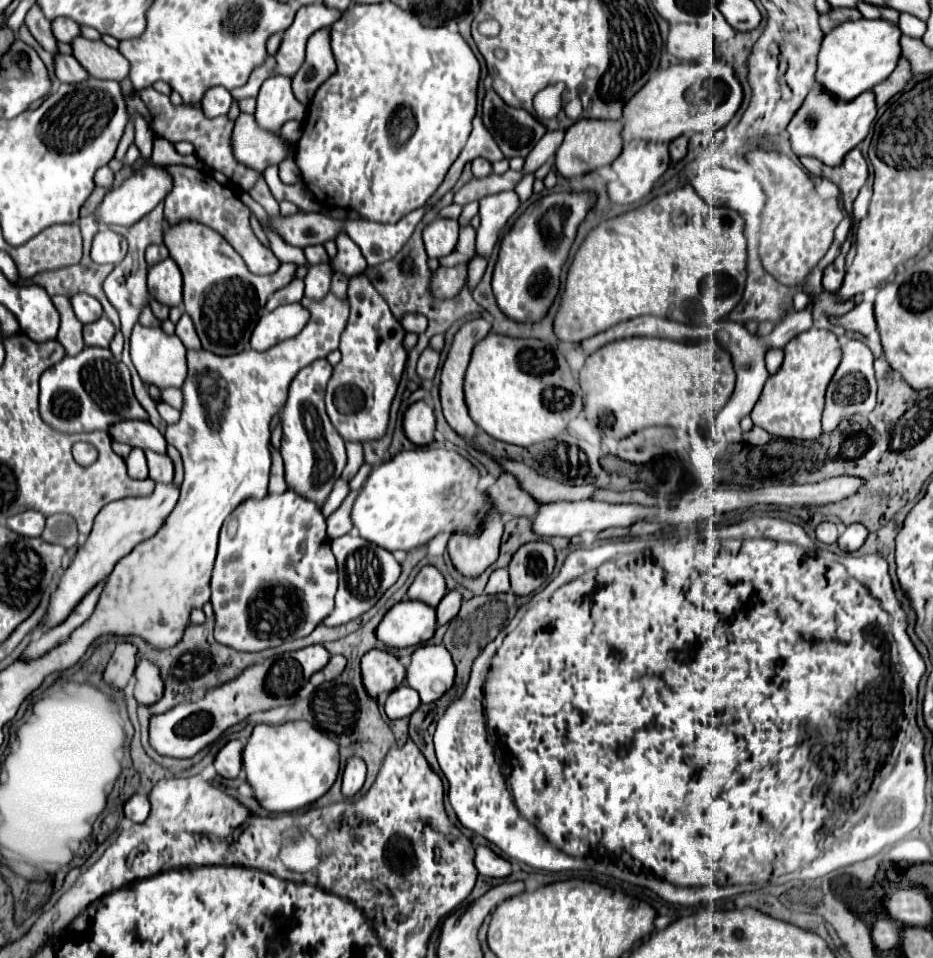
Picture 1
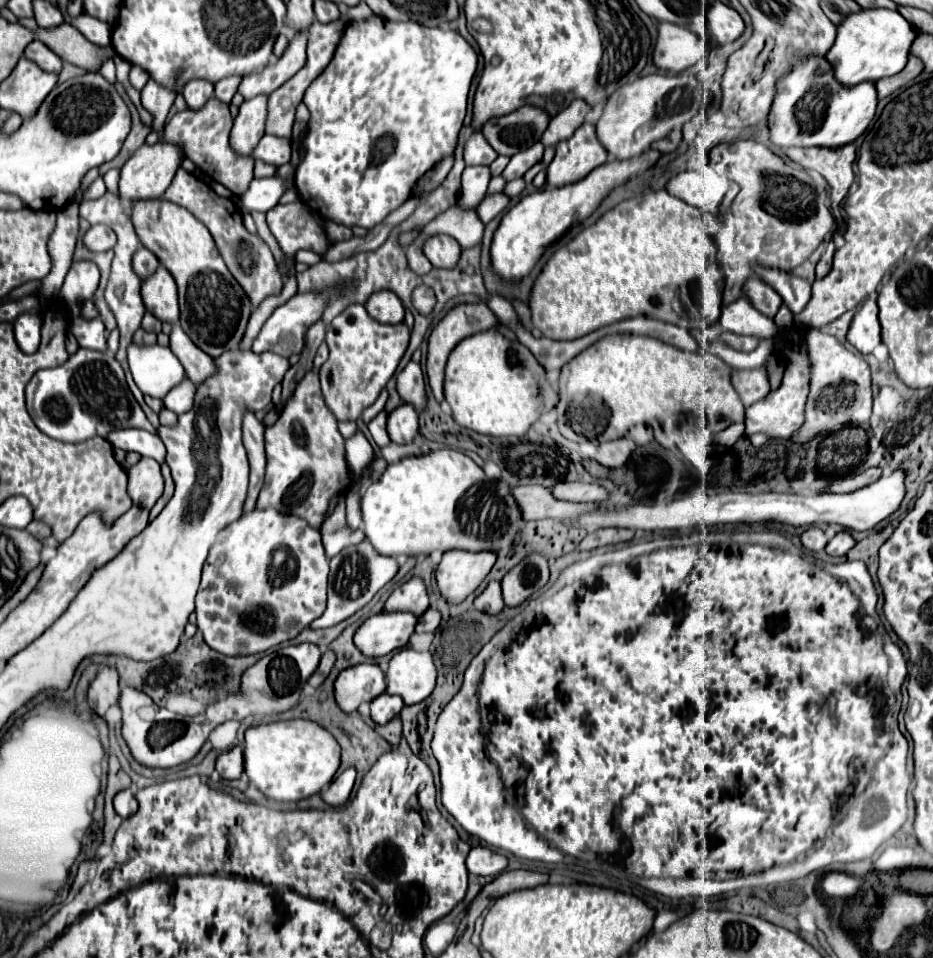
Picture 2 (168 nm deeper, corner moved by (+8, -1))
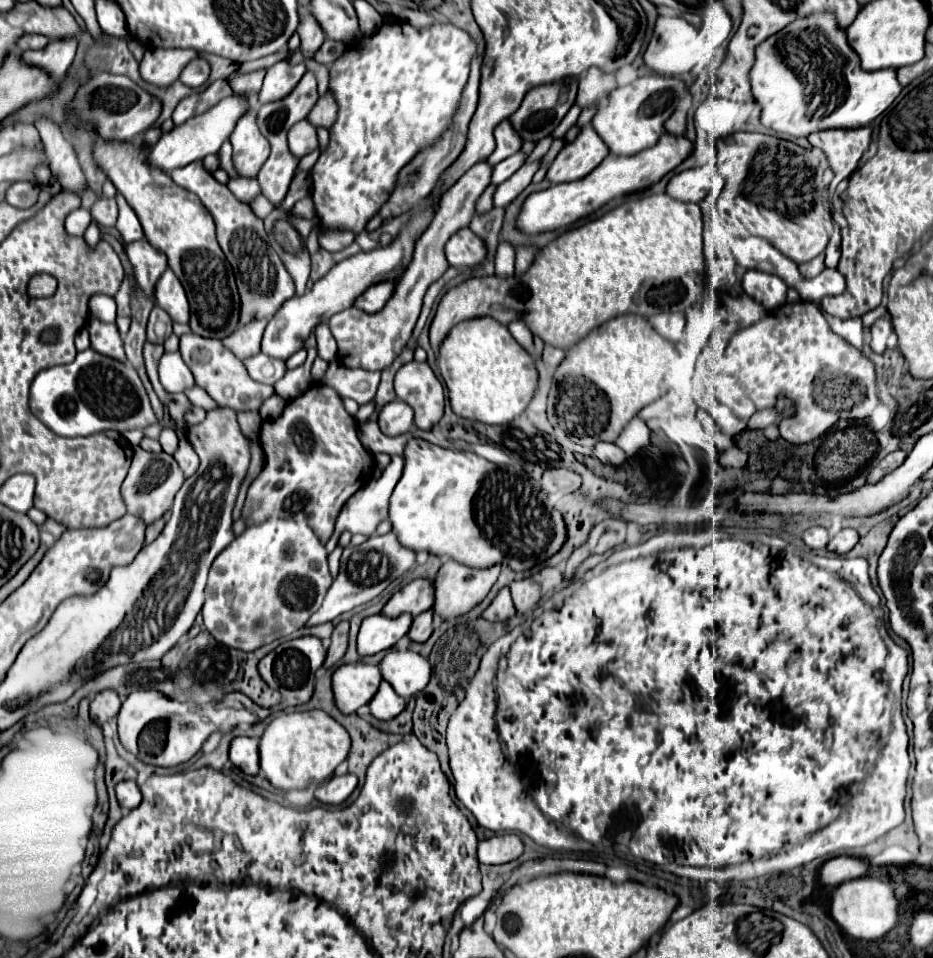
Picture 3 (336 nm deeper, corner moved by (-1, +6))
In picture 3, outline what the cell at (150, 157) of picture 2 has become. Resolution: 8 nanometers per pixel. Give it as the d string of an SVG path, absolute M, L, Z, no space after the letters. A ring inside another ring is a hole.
M231 96L229 100L223 100L221 104L213 106L209 112L205 112L203 116L197 116L193 120L187 120L185 124L181 124L181 128L173 128L167 134L161 134L161 138L157 140L157 144L151 148L149 156L147 156L147 164L153 168L159 168L163 172L171 172L175 168L183 168L195 160L203 160L207 154L215 154L217 148L229 138L229 134L233 132L239 116L243 116L249 110L249 102L245 100L245 96Z

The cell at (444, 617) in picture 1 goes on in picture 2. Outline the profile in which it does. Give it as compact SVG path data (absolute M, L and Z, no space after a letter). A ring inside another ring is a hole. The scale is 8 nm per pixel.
M428 609L424 615L418 617L418 623L416 623L416 633L432 633L436 631L436 627L440 625L440 613L436 609Z

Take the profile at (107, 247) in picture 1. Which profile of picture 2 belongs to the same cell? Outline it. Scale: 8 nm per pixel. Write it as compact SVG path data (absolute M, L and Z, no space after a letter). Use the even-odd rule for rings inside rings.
M92 225L84 235L84 245L92 251L108 251L116 245L116 233L108 225Z

